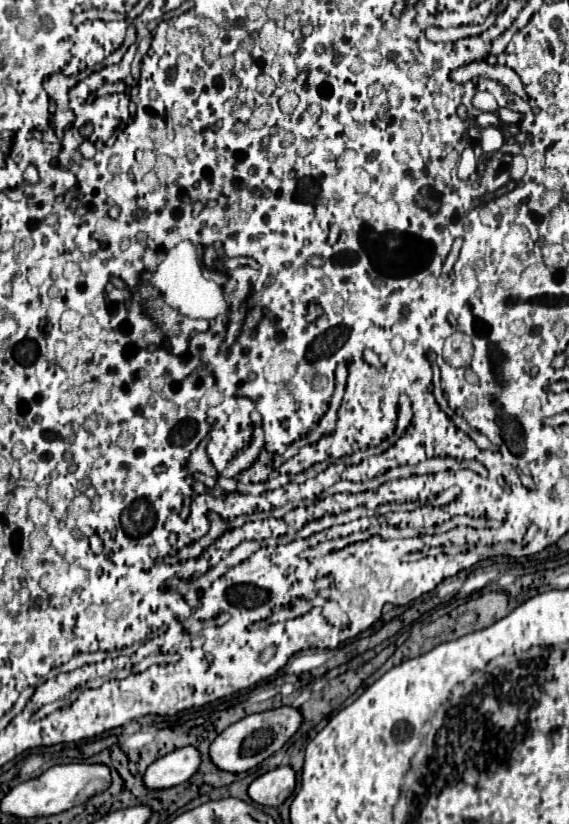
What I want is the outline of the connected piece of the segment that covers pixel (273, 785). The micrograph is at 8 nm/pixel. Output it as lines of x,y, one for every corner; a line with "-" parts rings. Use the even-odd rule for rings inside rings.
279,766
251,782
247,794
261,806
281,806
295,790
295,772
291,766

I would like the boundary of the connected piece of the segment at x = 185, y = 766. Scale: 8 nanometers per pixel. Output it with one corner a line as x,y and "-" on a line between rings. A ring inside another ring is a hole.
191,746
179,748
169,752
167,756
155,760
143,776
143,784
149,790
161,790
161,788
173,788
177,784
187,782
195,770
199,768
199,752

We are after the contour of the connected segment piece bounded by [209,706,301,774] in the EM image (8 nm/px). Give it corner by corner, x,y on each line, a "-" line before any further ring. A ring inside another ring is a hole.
281,706
277,710
251,714
225,728
209,746
209,756
213,764
225,772
233,772
233,774
247,772
257,764
261,764
271,754
275,754
297,732
299,726
301,726
301,714
293,706

